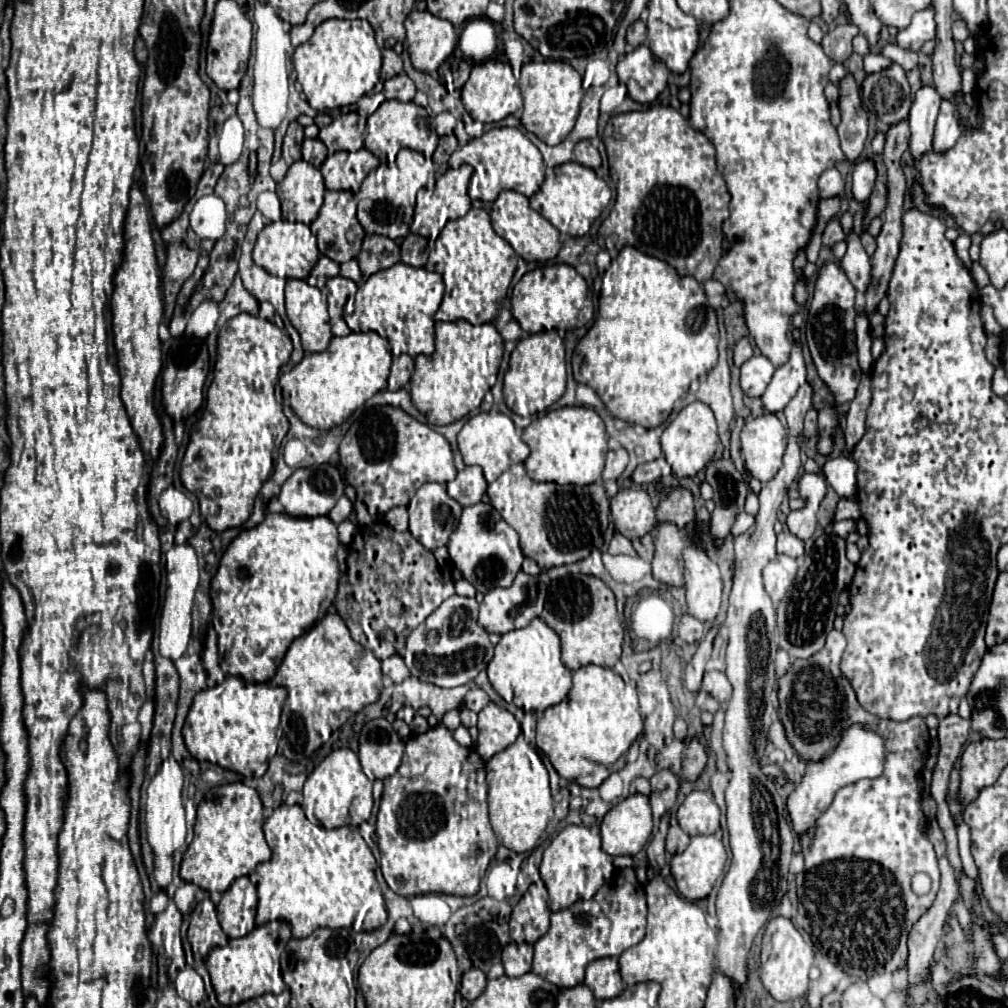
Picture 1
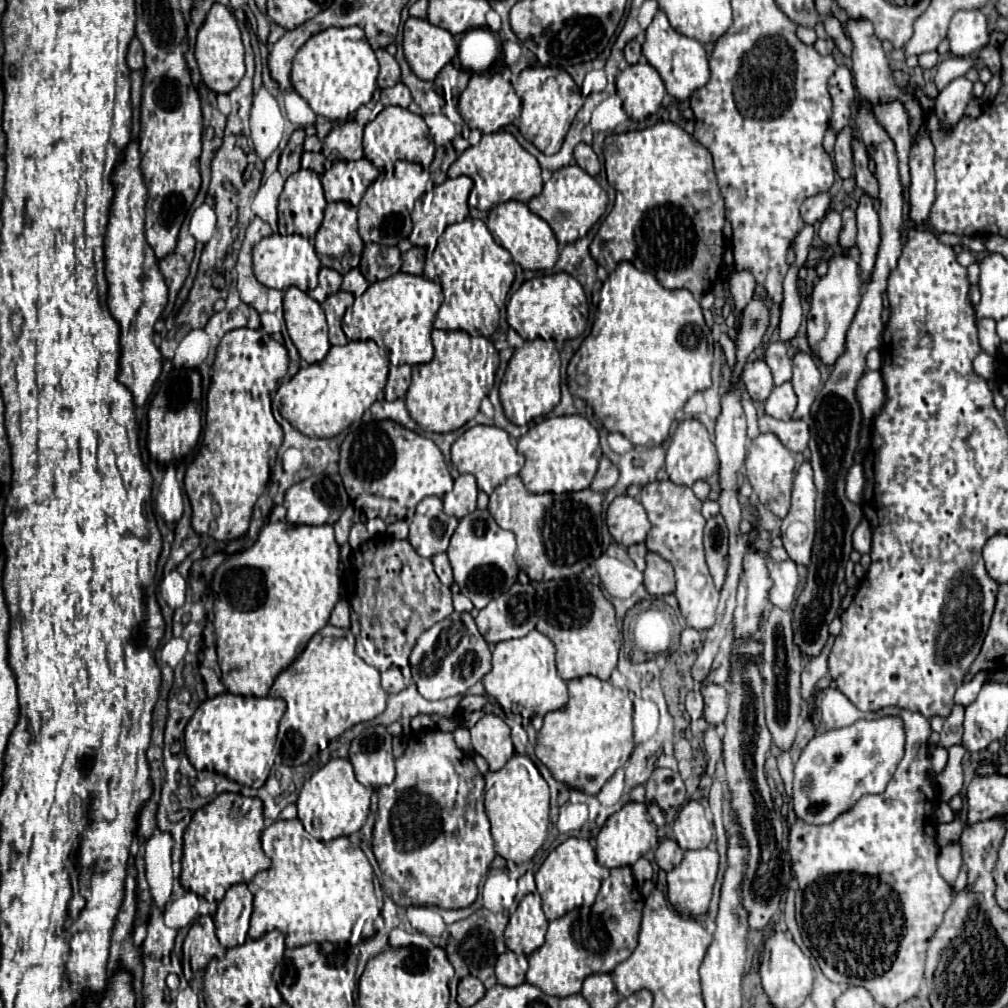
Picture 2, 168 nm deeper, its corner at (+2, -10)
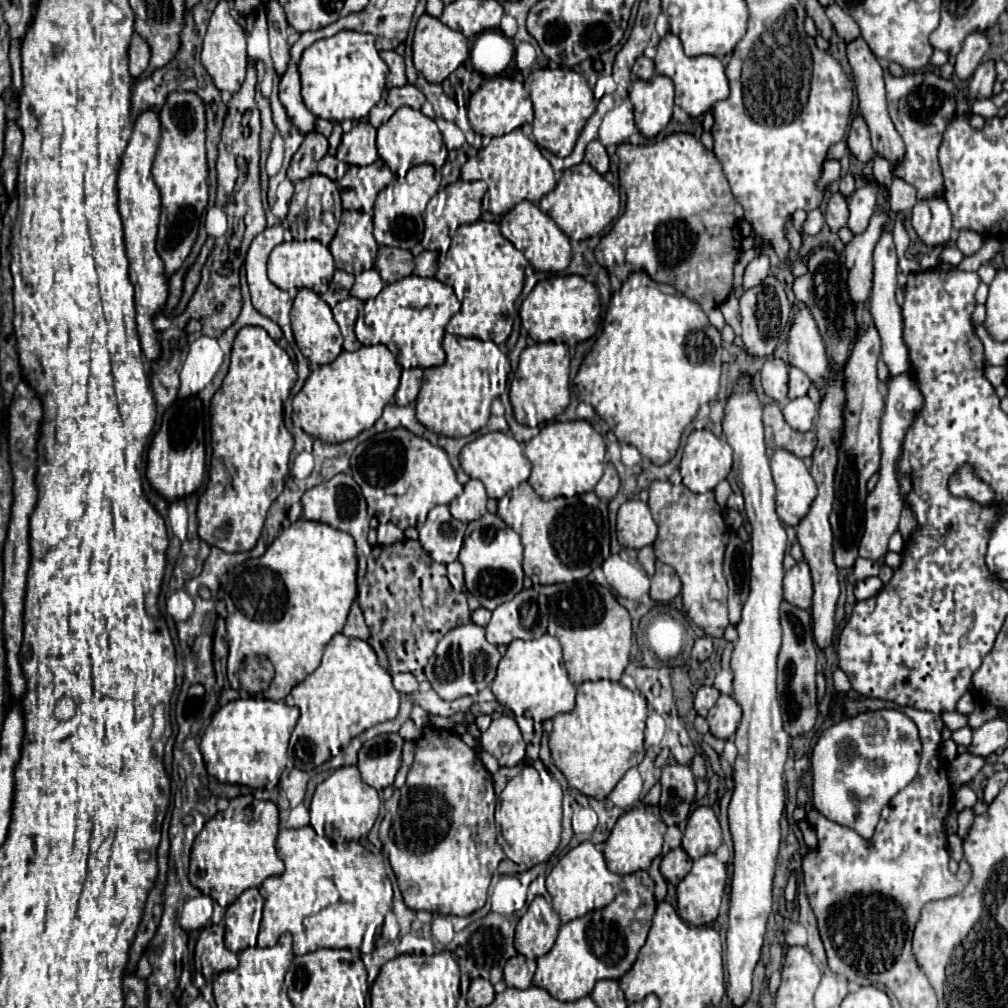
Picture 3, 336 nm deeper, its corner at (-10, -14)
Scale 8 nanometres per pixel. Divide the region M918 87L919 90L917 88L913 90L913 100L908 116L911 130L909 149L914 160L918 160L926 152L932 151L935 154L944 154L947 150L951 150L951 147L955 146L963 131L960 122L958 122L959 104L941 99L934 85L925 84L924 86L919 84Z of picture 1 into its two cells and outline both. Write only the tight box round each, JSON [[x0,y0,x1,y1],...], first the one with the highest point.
[[908,84,941,160],[932,99,963,154]]

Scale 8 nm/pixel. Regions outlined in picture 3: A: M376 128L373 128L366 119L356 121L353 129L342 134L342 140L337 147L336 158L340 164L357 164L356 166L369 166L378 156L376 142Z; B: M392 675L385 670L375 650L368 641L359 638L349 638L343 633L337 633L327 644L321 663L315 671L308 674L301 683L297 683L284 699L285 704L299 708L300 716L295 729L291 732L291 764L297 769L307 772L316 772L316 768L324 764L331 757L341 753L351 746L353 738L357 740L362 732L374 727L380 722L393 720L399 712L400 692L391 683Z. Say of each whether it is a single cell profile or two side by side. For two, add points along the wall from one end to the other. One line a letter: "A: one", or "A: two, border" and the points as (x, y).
A: one
B: one

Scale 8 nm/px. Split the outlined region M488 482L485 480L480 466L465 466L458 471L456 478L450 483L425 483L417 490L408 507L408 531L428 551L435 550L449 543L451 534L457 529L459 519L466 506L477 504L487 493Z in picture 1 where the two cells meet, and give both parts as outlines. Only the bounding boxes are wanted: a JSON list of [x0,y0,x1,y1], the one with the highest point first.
[[446,466,488,506],[408,482,464,551]]

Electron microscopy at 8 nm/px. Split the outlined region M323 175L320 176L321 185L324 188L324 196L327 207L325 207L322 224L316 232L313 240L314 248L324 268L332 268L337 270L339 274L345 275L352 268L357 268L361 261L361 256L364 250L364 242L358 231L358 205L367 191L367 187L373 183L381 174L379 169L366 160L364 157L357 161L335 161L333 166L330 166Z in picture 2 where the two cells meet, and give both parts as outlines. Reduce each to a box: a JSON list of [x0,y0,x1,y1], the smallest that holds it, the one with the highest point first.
[[320,157,381,207],[313,202,364,275]]

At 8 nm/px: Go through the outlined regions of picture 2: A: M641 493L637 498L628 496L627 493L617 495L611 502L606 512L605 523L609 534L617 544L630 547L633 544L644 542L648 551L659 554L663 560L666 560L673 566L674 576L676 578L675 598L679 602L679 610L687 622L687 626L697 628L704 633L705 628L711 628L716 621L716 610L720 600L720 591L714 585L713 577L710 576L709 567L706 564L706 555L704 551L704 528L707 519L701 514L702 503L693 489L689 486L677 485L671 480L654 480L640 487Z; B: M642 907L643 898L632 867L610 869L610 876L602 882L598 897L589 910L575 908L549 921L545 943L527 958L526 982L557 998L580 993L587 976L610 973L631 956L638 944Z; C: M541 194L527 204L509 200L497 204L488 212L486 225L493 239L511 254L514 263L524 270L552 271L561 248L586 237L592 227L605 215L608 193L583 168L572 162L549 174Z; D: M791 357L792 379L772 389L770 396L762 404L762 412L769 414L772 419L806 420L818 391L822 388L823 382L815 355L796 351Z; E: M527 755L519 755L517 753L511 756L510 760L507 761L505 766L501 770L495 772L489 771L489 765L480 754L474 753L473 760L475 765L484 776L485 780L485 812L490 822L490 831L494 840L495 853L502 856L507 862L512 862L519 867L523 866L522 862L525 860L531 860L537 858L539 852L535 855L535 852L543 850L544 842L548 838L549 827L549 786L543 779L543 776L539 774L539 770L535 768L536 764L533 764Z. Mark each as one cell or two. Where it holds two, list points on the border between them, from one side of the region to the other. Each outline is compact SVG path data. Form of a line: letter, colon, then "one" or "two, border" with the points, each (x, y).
A: two, border (637, 497), (650, 524), (644, 541)
B: one
C: two, border (527, 204), (552, 229), (557, 243), (561, 247)
D: two, border (790, 382), (797, 398), (792, 415), (793, 418)
E: one

